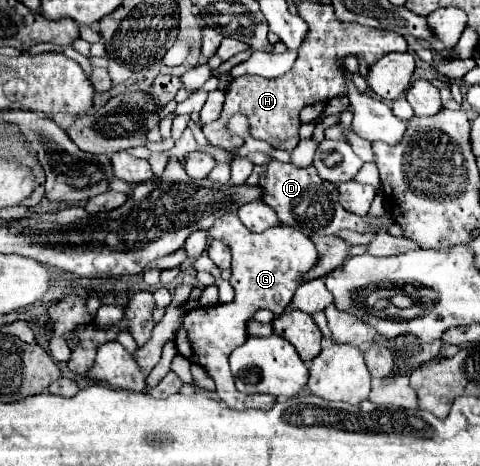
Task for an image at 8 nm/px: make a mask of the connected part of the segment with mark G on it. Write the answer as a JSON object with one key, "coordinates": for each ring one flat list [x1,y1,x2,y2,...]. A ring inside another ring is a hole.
{"coordinates":[[225,214,217,218,209,234,213,238,225,240,229,248,233,250,229,284,235,290,235,298,229,304,215,304,215,306,197,308,197,310,187,312,183,316,183,326,179,328,179,334,175,338,177,352,207,370,207,374,217,384,217,396,231,410,247,410,247,408,269,410,275,404,275,396,271,394,251,394,249,396,249,394,237,392,227,358,237,346,241,346,247,340,245,326,257,310,267,308,277,314,285,312,297,286,301,284,301,276,315,266,317,250,305,234,301,234,299,230,291,226,275,226,261,234,249,232,243,226,243,222,237,218,237,214],[241,278,243,278,243,286,239,286]]}

